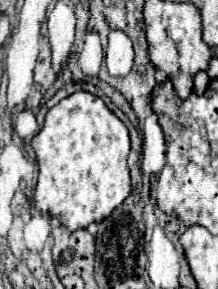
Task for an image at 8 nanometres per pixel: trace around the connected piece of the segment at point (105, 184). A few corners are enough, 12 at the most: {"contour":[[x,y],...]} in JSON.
{"contour":[[91,92],[31,140],[35,206],[69,230],[131,194],[129,130]]}

